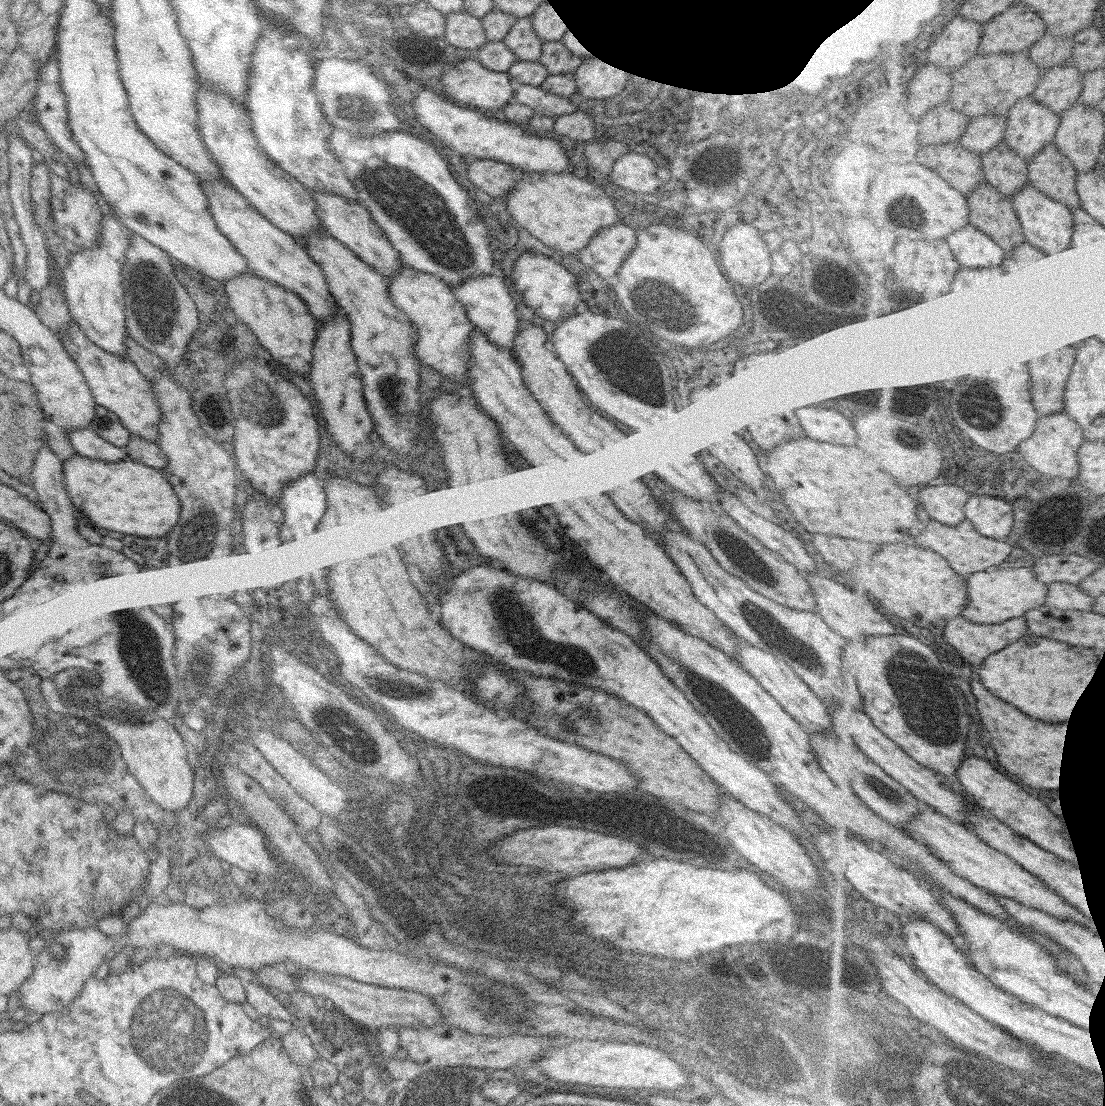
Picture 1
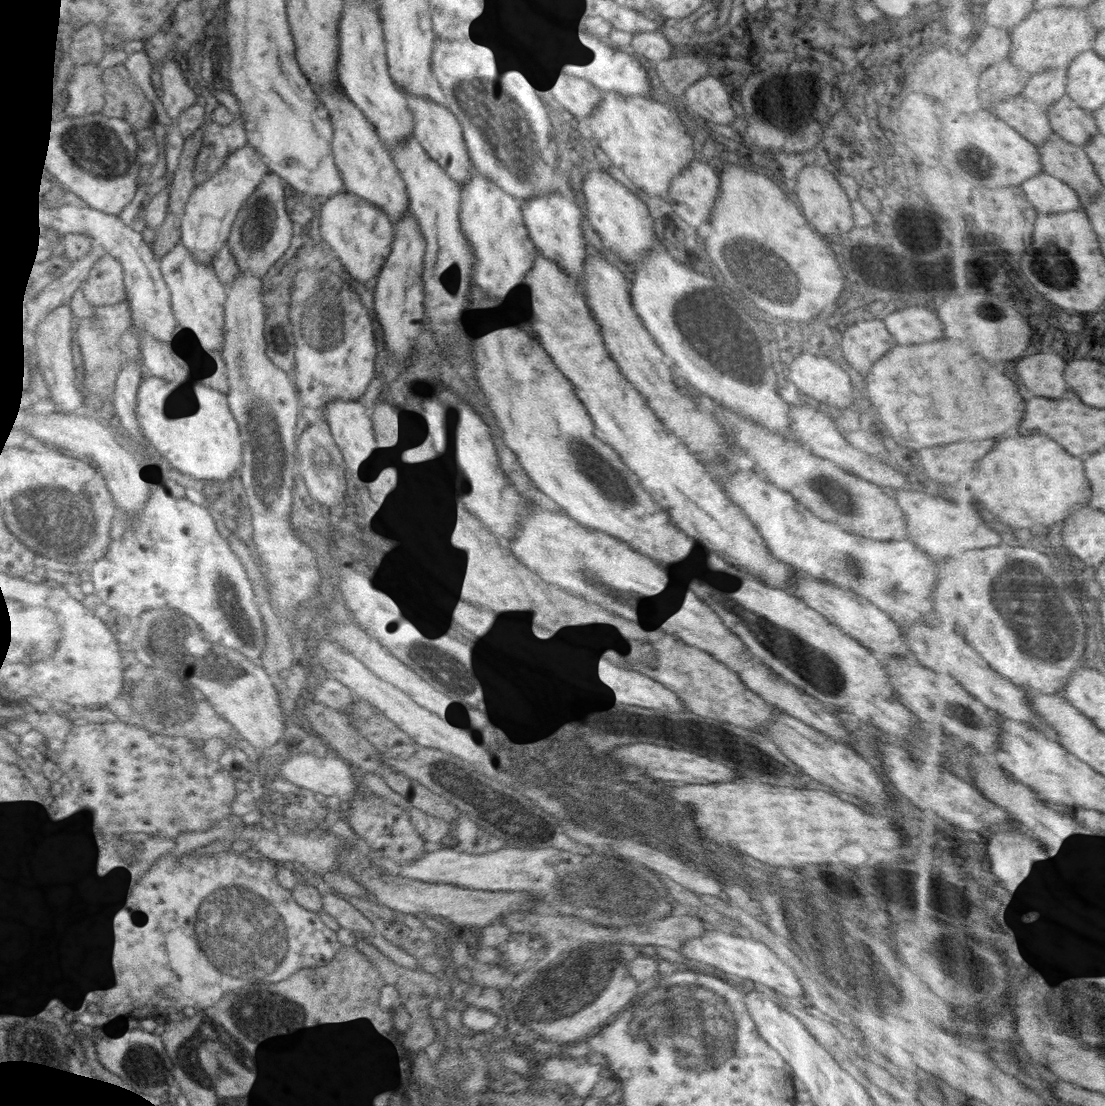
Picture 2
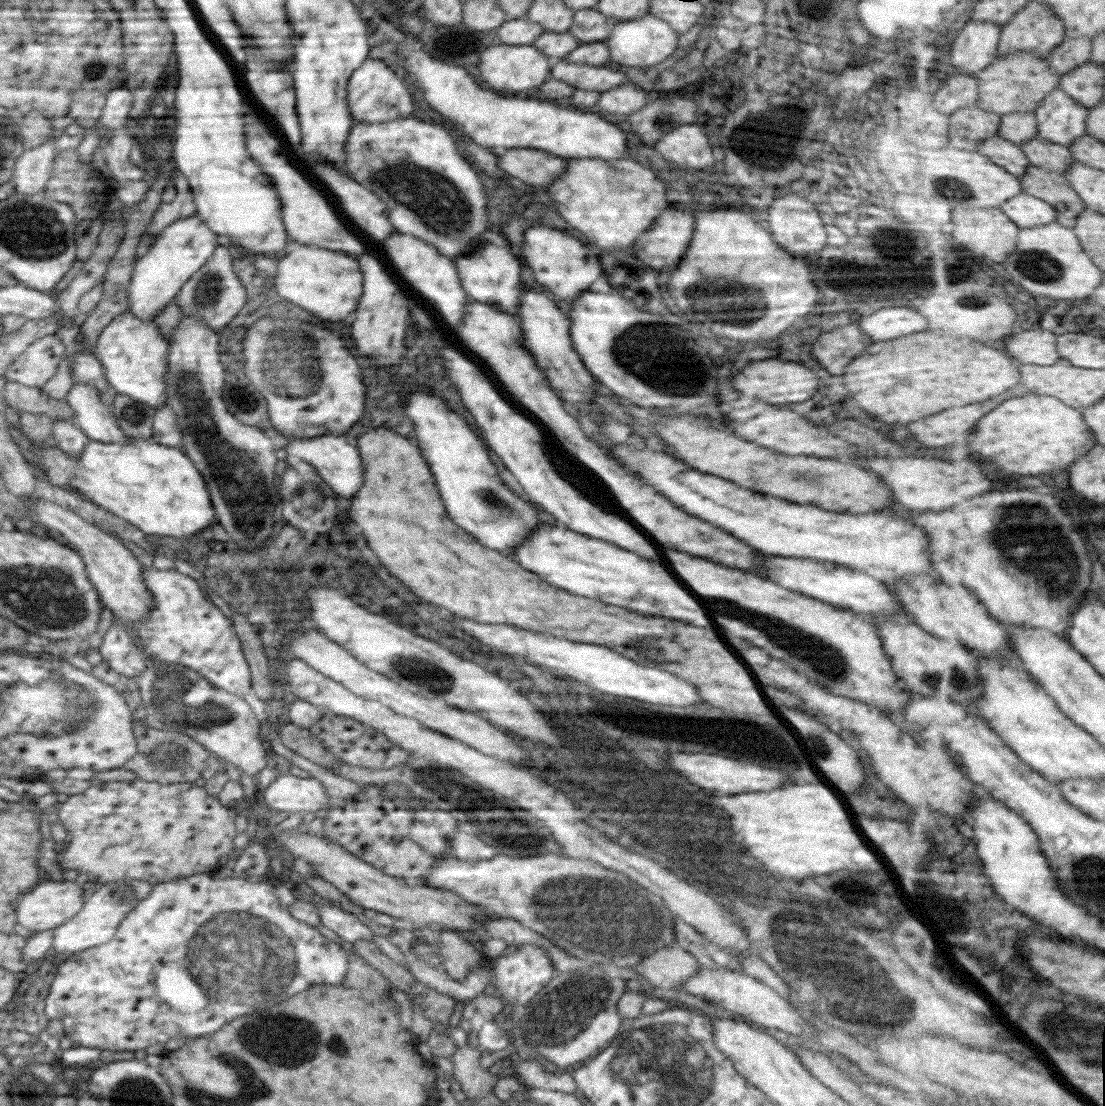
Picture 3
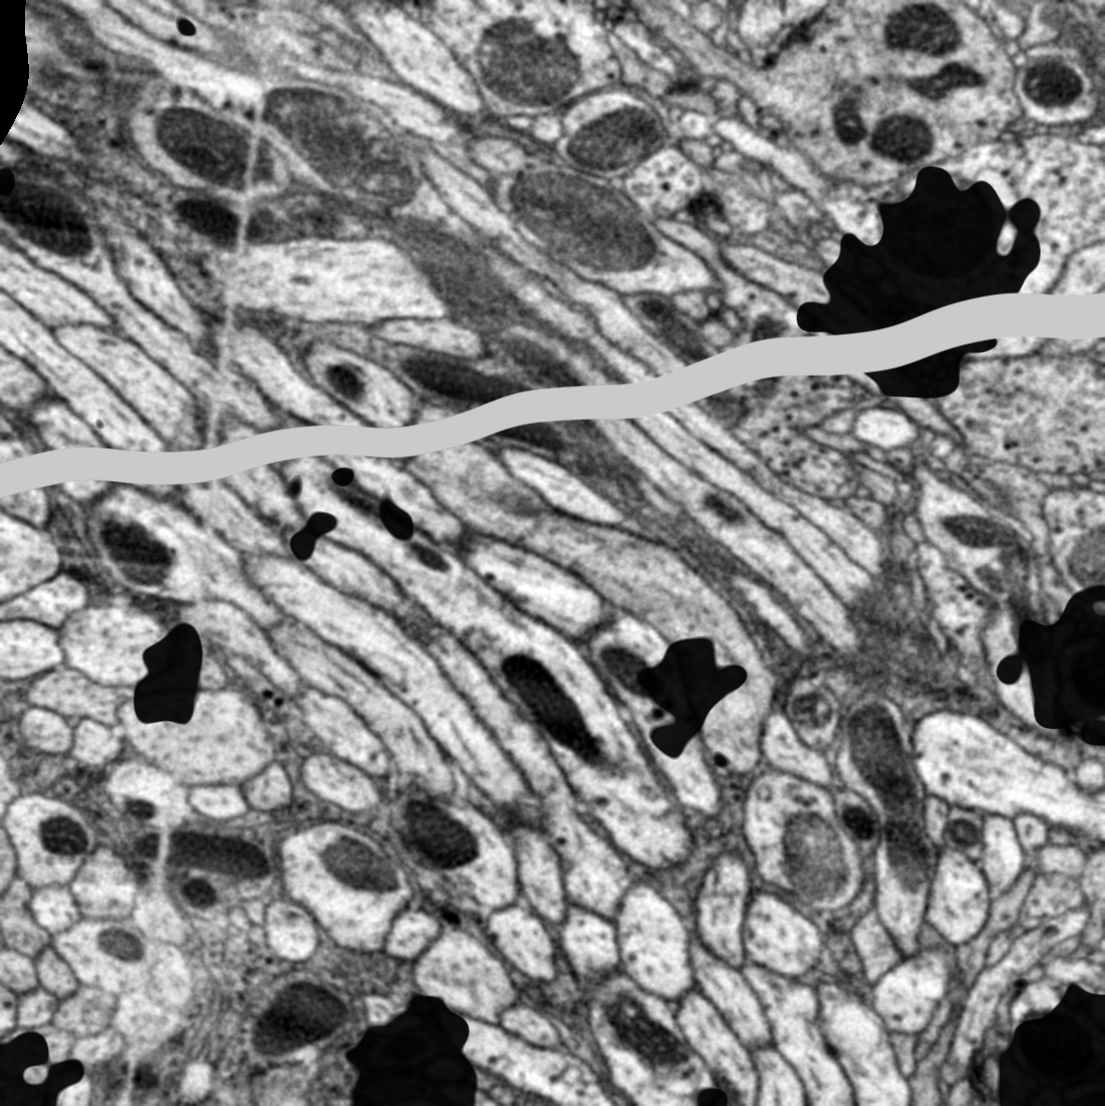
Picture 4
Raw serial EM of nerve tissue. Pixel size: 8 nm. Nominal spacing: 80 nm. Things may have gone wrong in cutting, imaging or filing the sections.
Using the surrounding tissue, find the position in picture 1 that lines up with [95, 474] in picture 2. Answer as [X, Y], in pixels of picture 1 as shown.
[9, 530]

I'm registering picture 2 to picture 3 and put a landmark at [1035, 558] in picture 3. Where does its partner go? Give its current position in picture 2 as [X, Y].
[1027, 613]

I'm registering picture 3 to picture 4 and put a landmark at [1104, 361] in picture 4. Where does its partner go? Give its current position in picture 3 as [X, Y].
[78, 885]

